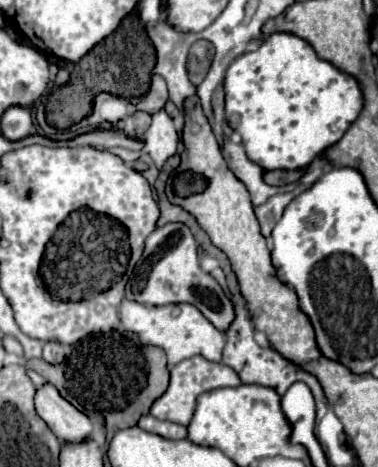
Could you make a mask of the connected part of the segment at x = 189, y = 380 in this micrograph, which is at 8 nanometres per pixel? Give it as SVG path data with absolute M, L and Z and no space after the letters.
M186 358L184 362L178 362L172 370L170 370L170 386L168 390L152 404L150 414L160 418L160 420L168 420L168 422L176 422L182 426L188 426L194 414L194 406L196 406L196 398L204 392L216 390L216 388L226 388L226 386L240 386L240 378L238 374L226 366L226 364L216 364L216 362L208 362L206 358Z

